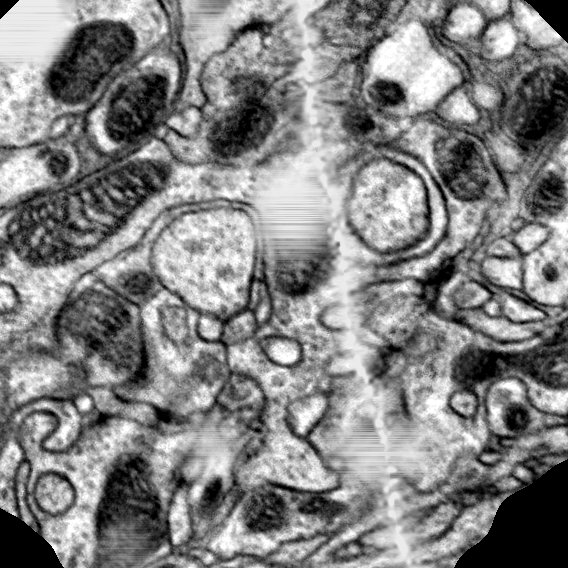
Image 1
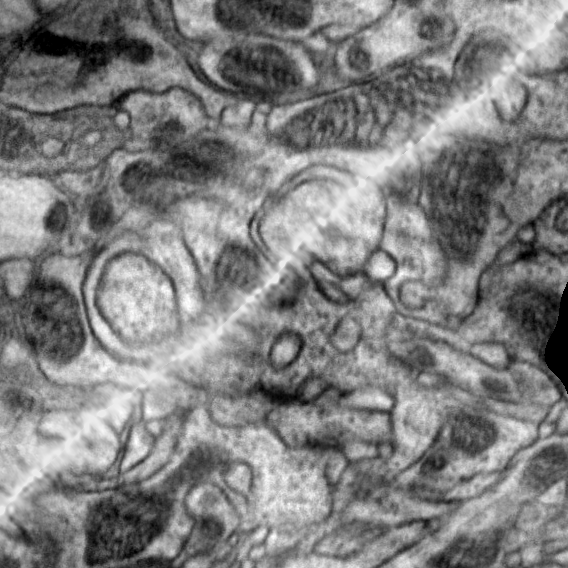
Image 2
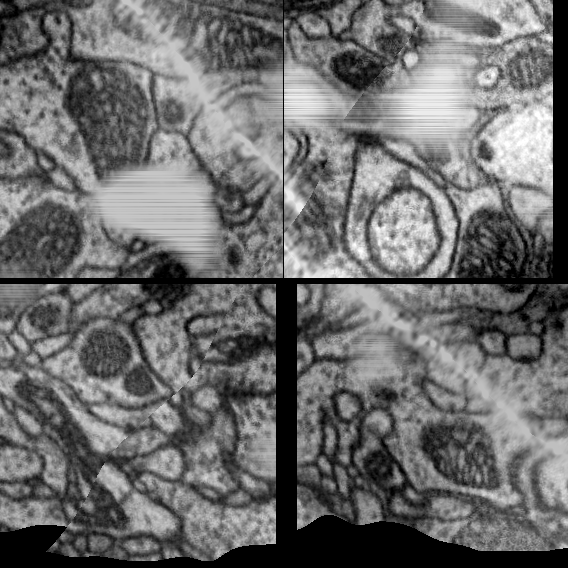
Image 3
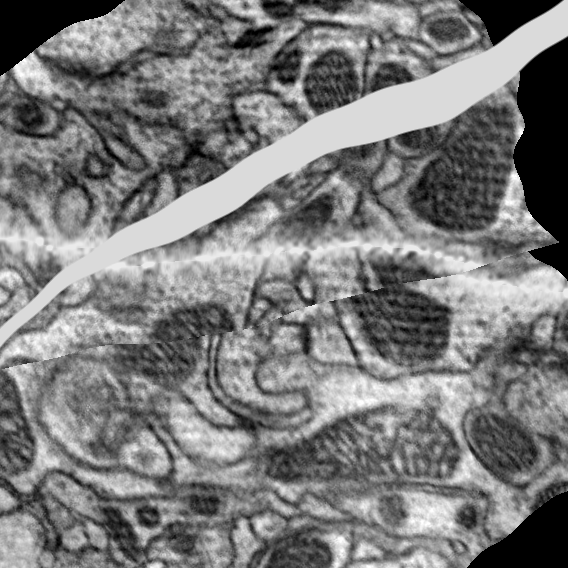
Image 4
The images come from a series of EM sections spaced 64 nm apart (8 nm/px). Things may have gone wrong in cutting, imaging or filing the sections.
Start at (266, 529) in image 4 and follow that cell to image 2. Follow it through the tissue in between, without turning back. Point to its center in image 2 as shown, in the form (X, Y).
(238, 117)

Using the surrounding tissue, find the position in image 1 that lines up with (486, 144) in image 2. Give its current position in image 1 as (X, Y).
(50, 312)

